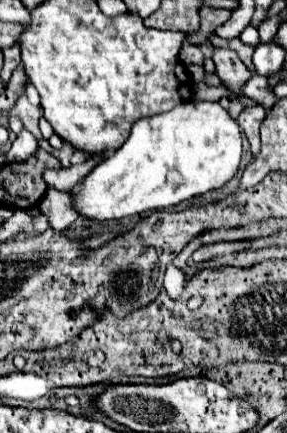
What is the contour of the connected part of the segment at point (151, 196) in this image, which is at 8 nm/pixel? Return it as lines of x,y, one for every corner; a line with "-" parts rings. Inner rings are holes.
190,100
172,108
170,112
156,114
150,118
140,118
124,142
114,154
104,158
86,178
84,182
70,192
74,210
88,220
94,222
110,222
126,216
136,216
142,212
154,212
172,208
184,200
190,200
198,194
206,194
210,190
222,188
226,182
234,178
238,172
242,158
242,134
236,120
218,104
218,102
196,102

